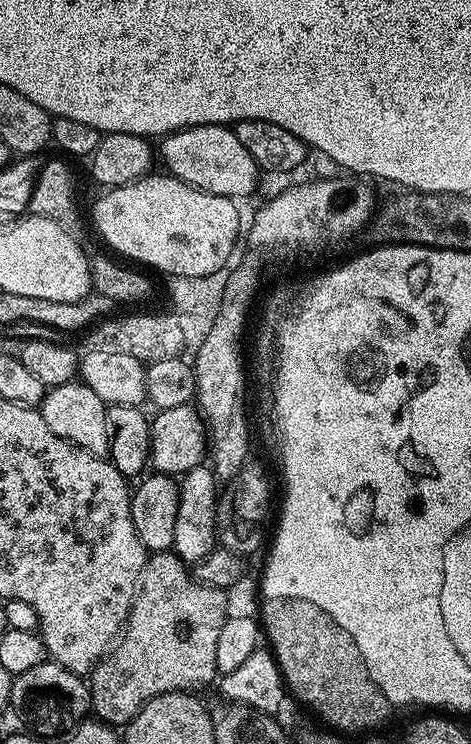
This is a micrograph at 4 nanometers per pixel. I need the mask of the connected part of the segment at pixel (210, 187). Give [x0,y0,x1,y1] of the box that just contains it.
[158,124,258,198]

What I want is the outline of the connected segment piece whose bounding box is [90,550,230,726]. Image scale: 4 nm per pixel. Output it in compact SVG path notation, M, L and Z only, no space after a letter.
M175 551L158 552L149 555L148 560L144 564L144 573L140 575L140 586L136 589L136 597L132 603L132 608L128 612L128 621L124 623L122 629L122 639L111 649L110 655L101 660L90 673L92 679L92 704L90 700L90 708L93 708L95 715L99 717L103 723L109 726L127 726L132 718L138 714L138 710L142 710L142 706L147 700L153 700L156 696L161 696L167 692L188 692L189 690L200 690L203 684L208 684L217 679L216 663L214 662L214 653L218 650L218 633L222 630L226 617L229 615L228 609L229 593L222 588L215 588L209 584L201 584L195 575L190 571L189 565L185 564Z

